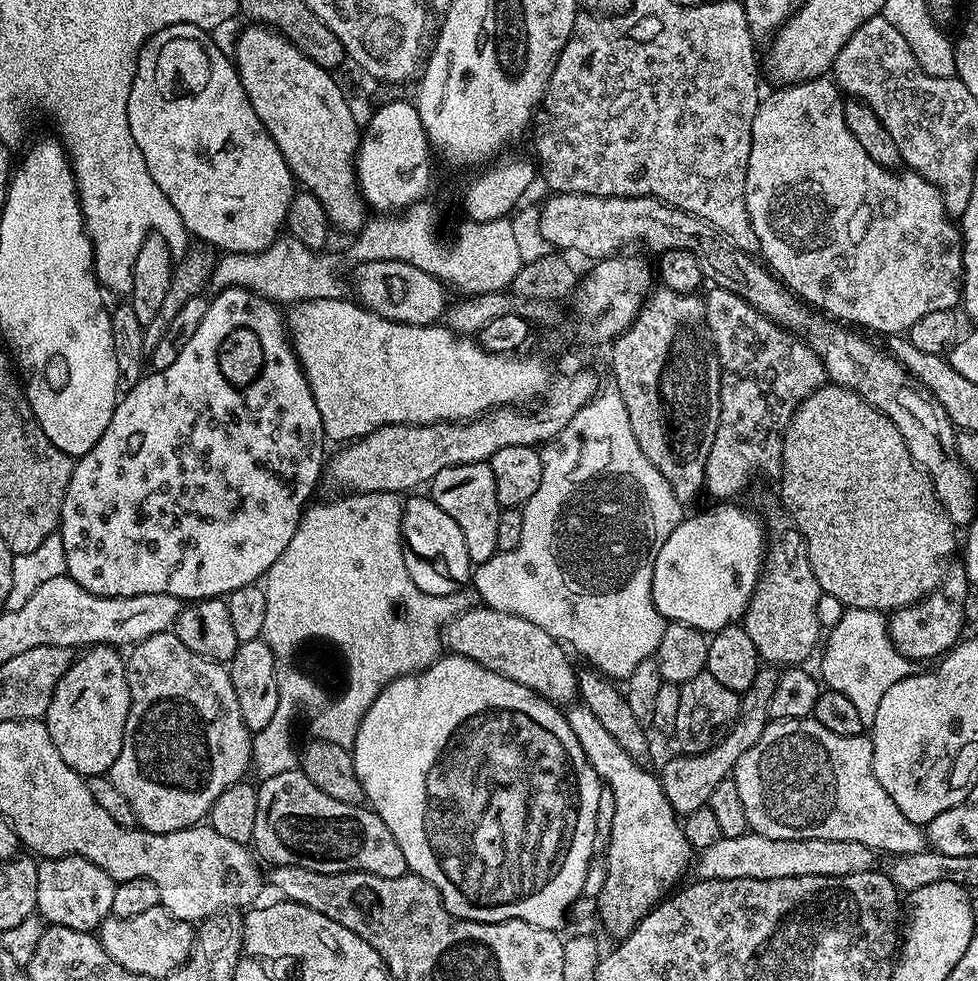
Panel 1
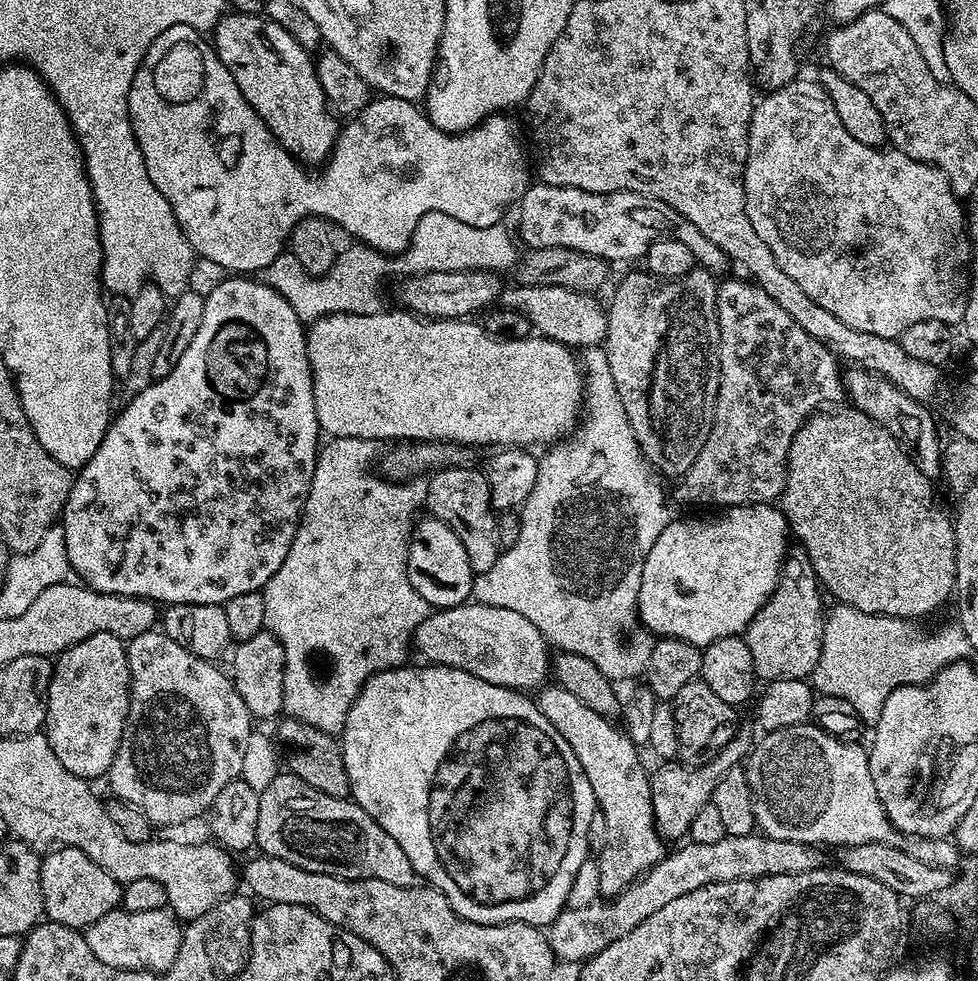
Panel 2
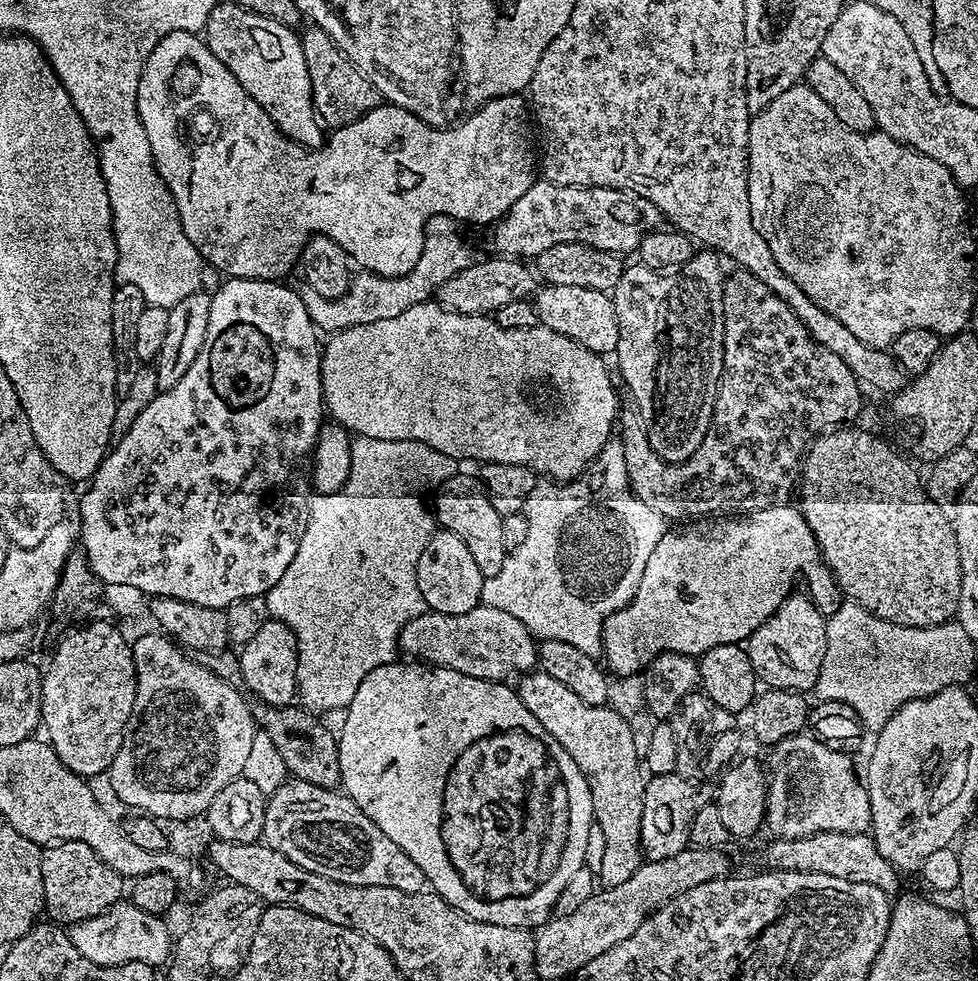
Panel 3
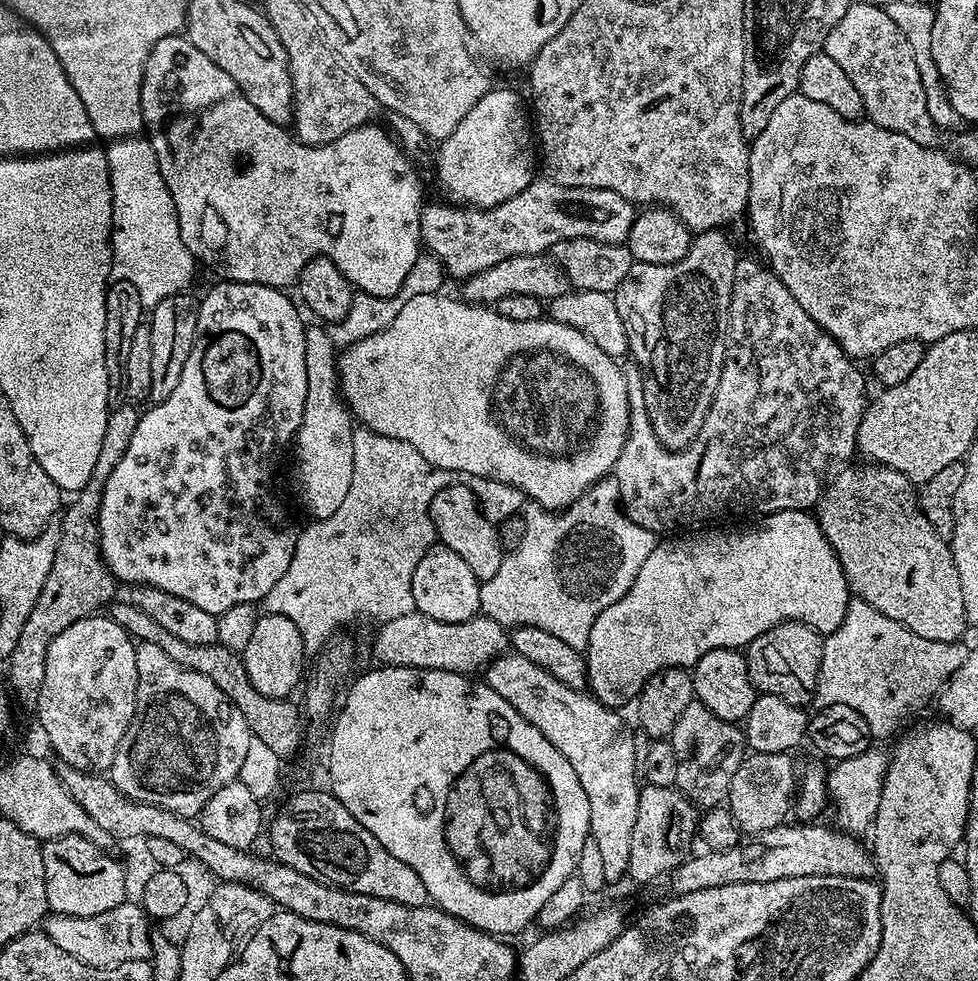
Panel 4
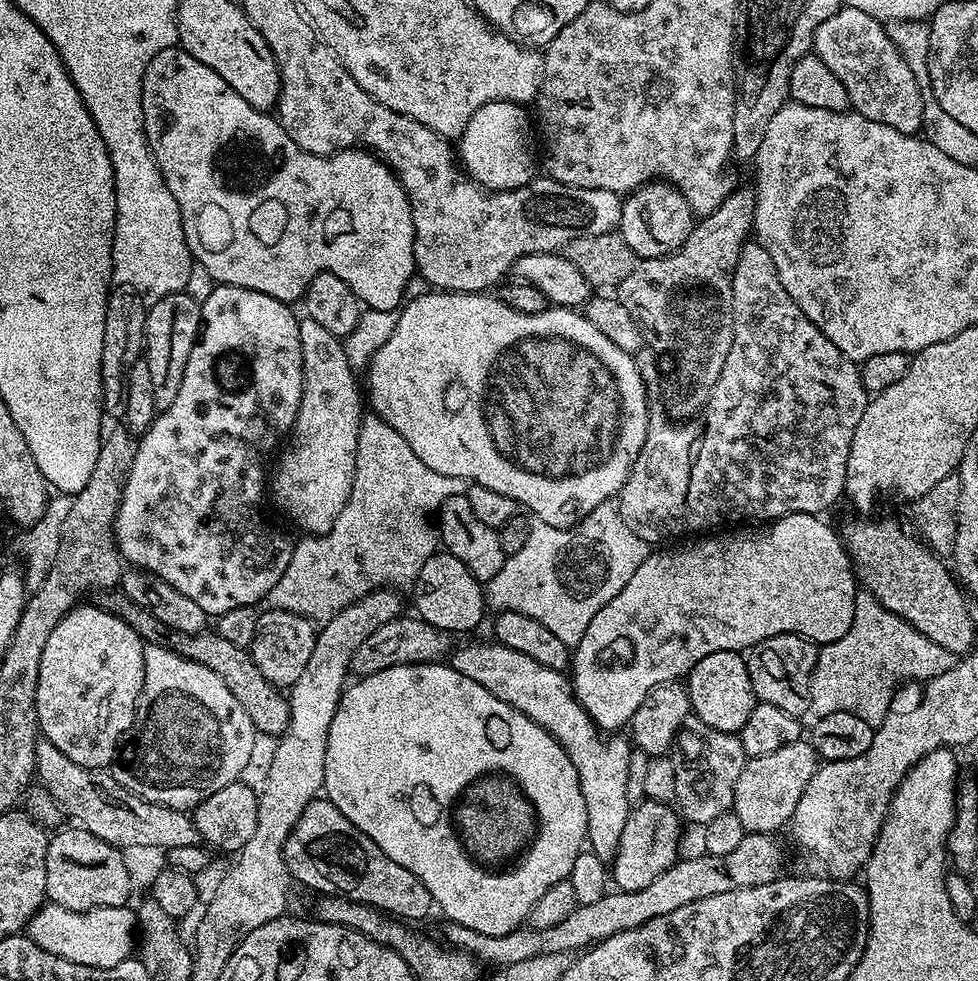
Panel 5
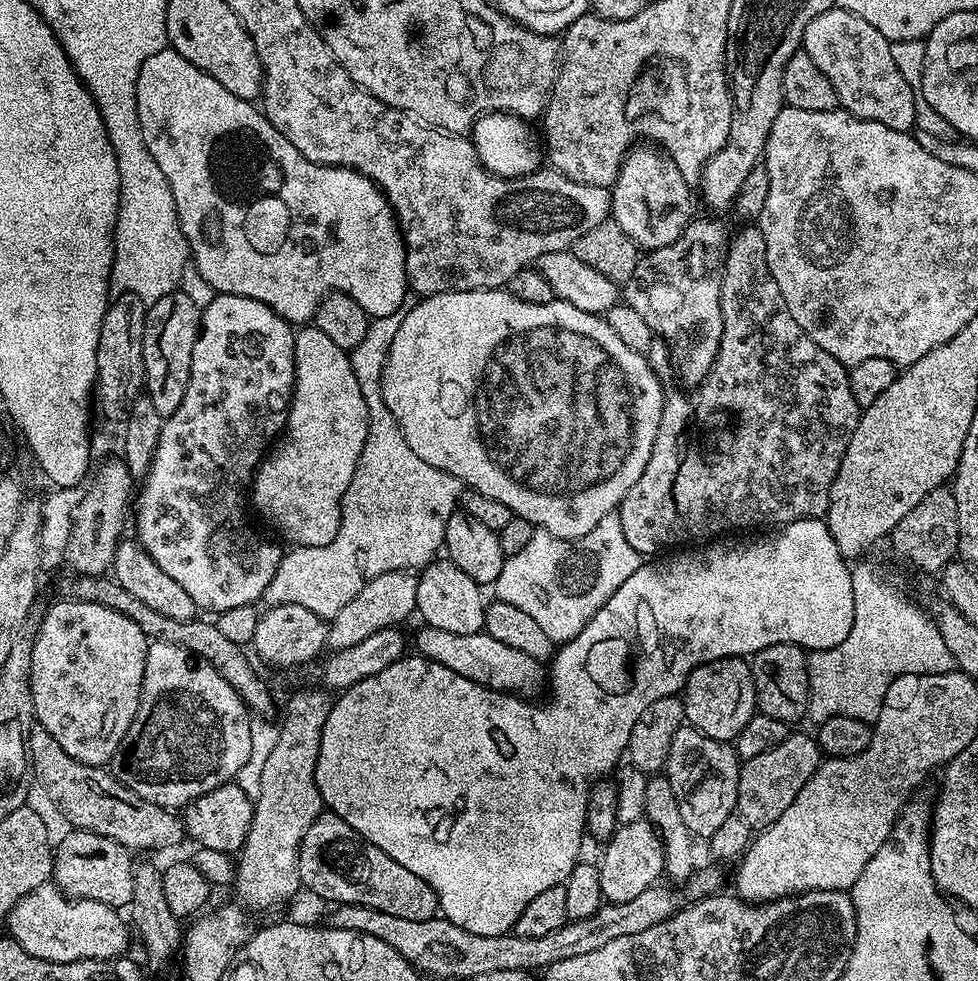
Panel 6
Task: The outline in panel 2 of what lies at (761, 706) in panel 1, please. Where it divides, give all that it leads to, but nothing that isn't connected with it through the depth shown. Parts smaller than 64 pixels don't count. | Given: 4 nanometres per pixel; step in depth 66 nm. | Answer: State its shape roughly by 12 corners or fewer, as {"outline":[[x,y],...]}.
{"outline":[[748,728],[697,768],[664,762],[651,773],[652,813],[665,841],[680,842],[722,774],[754,747]]}

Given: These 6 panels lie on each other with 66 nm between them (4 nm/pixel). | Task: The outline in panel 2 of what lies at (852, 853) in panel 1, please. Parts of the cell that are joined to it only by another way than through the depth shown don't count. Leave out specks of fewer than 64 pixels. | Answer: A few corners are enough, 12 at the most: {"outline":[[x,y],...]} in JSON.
{"outline":[[763,834],[684,842],[615,899],[546,928],[576,964],[707,884],[821,867],[819,847]]}

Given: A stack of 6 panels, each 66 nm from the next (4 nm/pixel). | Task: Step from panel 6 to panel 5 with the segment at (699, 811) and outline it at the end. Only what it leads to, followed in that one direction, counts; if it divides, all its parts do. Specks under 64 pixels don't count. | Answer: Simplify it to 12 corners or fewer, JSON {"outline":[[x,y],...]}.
{"outline":[[689,715],[697,764],[676,764],[675,803],[703,826],[732,811],[746,757],[737,733]]}

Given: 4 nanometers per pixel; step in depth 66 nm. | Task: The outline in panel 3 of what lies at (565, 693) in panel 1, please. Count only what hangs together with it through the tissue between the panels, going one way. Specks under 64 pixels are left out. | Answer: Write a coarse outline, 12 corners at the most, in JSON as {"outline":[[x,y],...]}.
{"outline":[[480,603],[422,610],[405,657],[504,682],[537,667],[532,633]]}

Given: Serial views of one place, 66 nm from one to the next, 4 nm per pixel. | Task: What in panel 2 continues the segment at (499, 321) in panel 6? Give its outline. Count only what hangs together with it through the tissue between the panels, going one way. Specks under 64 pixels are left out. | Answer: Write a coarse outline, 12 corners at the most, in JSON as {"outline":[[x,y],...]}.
{"outline":[[407,310],[307,325],[331,438],[551,446],[573,349]]}

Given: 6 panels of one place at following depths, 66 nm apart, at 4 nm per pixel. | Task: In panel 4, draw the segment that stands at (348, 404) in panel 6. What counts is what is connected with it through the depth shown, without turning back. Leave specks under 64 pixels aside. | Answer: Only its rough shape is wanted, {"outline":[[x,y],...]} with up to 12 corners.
{"outline":[[309,327],[308,401],[296,488],[309,517],[334,514],[354,478],[354,417],[338,346]]}

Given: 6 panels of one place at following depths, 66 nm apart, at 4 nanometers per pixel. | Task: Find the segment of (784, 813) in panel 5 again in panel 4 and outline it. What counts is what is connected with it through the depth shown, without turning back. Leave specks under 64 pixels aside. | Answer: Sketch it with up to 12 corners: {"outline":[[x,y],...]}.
{"outline":[[752,752],[726,807],[741,833],[785,823],[798,791],[793,757]]}

